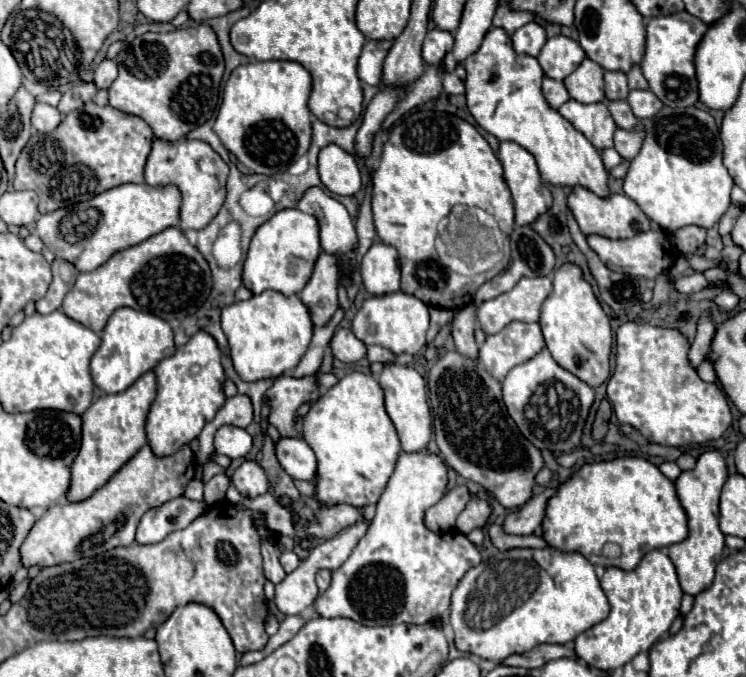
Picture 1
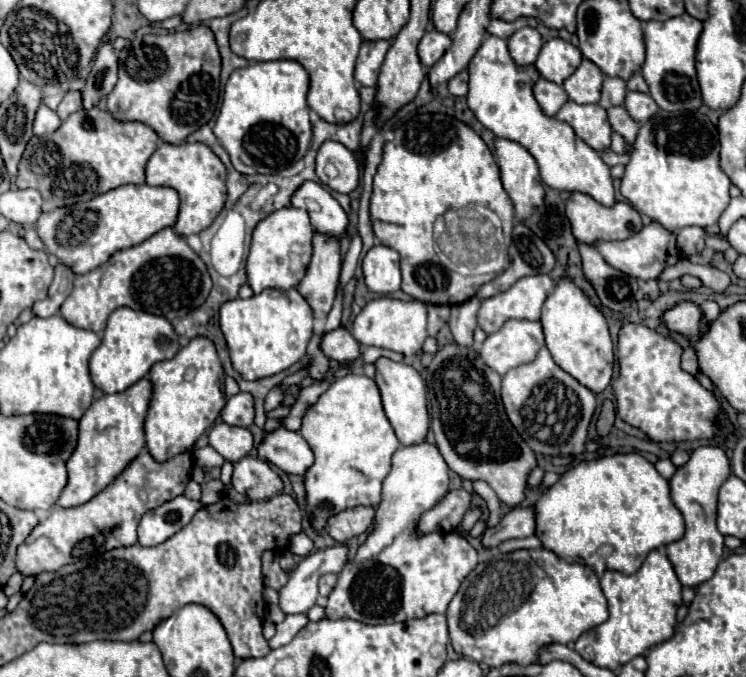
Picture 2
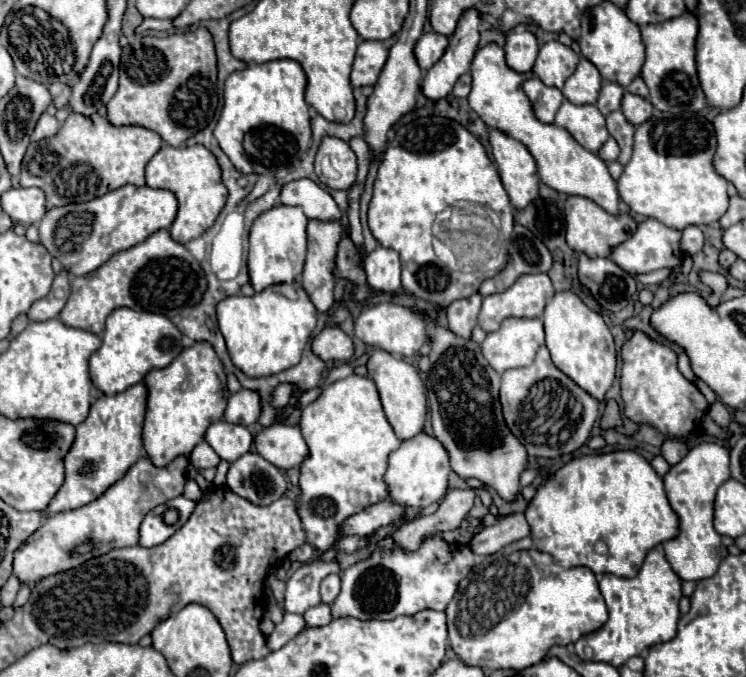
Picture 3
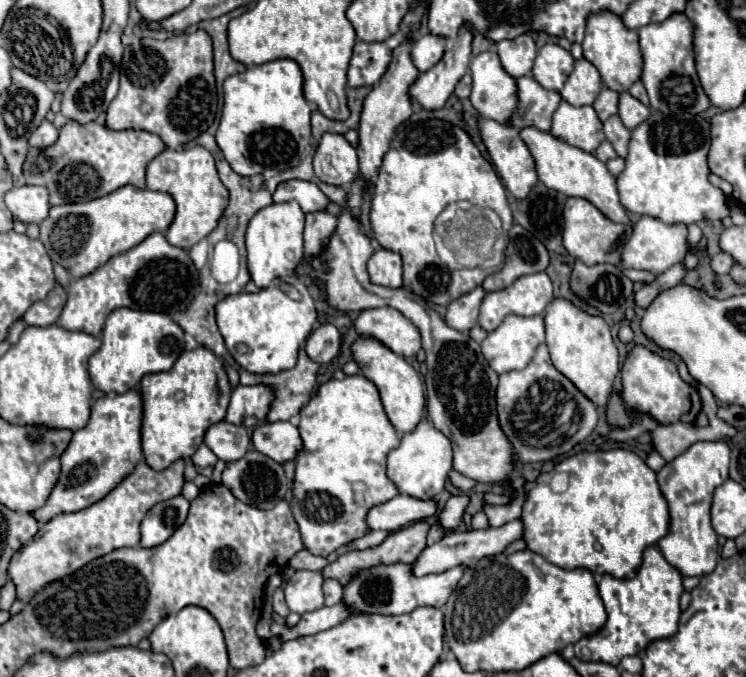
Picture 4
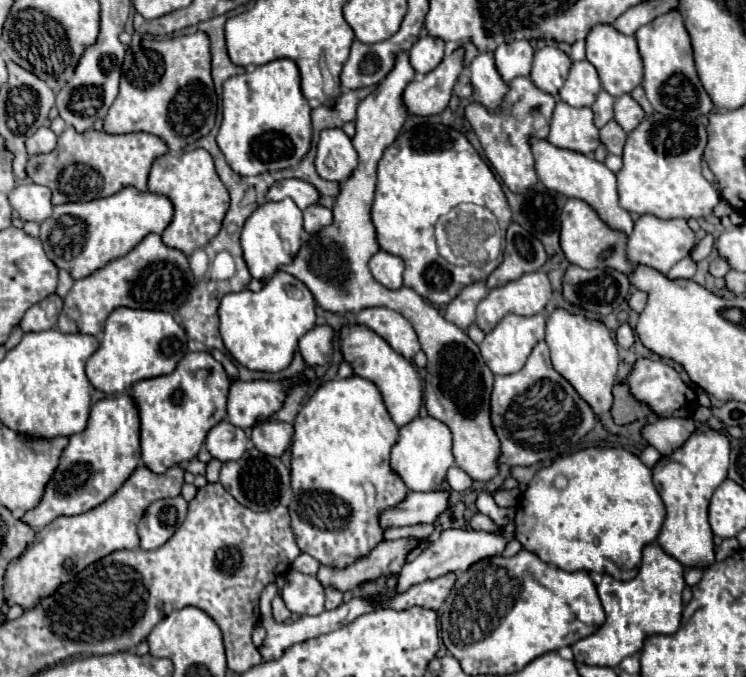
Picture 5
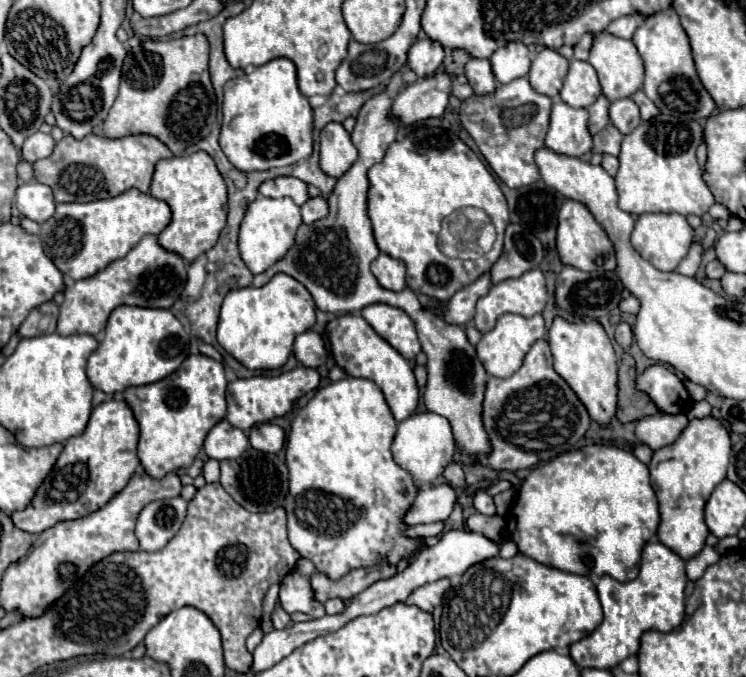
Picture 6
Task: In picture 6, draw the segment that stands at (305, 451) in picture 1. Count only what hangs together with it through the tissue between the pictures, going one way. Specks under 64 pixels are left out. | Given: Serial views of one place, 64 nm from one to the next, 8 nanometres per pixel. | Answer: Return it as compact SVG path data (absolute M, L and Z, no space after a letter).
M272 422L258 424L250 432L250 444L252 444L252 448L256 448L260 452L276 454L284 448L284 440L286 440L284 428L280 428L278 424L272 424Z

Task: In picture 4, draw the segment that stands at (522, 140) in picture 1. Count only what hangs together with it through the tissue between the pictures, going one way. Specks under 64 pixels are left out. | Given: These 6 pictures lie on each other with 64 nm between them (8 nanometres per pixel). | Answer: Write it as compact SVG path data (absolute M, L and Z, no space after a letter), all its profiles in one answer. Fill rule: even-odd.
M482 52L472 58L472 94L470 102L486 120L508 122L518 112L516 78L506 74L498 52ZM524 126L520 130L520 138L524 140L524 144L528 146L530 154L536 160L536 170L538 170L538 178L544 186L562 192L566 196L578 196L578 198L586 198L588 202L592 202L596 208L600 208L600 212L604 212L610 220L620 222L620 224L630 224L624 206L618 200L618 190L616 190L616 178L608 172L606 164L600 162L594 154L588 154L576 146L570 146L568 142L564 142L562 138L554 136L550 130L538 130L534 126Z

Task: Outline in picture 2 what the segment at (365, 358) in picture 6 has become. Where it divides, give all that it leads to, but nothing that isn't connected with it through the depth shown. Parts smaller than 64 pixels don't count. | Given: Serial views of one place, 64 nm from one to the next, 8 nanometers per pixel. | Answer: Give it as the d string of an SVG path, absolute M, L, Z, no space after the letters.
M380 358L376 362L376 384L382 392L384 412L390 420L398 440L404 446L424 442L428 428L430 428L430 416L428 416L428 404L426 404L426 384L424 384L422 376L404 362L392 362L388 358Z

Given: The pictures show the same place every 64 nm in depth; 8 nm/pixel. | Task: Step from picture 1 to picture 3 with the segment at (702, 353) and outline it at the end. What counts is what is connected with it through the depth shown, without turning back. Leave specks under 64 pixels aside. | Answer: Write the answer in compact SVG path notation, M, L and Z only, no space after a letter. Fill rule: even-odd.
M705 270L700 271L700 277L704 284L709 285L712 293L706 299L707 303L710 306L716 306L721 301L722 292L725 292L728 286L728 280L726 277L723 277L721 273L718 272L709 272ZM682 352L678 356L678 369L682 373L682 375L687 378L688 380L694 382L696 380L696 376L694 375L691 366L690 366L690 361L687 355Z

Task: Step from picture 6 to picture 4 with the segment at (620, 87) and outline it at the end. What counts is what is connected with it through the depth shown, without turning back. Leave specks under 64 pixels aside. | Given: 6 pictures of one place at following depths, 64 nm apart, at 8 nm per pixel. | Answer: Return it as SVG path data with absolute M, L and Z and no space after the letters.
M602 10L588 16L582 48L584 48L584 58L598 68L608 88L616 88L616 92L626 92L636 80L640 80L642 54L638 44L638 32L626 28L622 18L616 16L614 12Z

